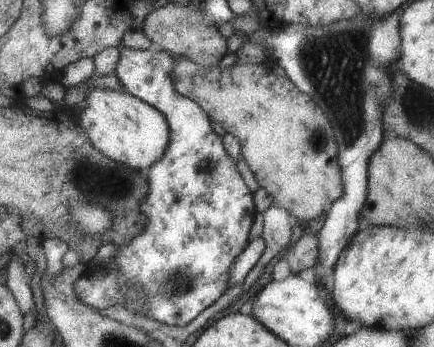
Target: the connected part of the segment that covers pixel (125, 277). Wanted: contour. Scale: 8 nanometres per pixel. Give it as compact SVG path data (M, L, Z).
M120 45L118 49L122 51L122 59L120 59L116 75L123 86L123 90L134 95L136 98L139 98L141 101L147 102L149 105L156 107L166 117L171 130L170 144L166 149L164 156L156 164L150 167L150 171L148 171L151 191L150 196L143 204L143 213L147 216L147 229L138 238L135 238L130 243L130 246L121 249L121 255L114 266L111 266L110 268L99 266L96 268L98 269L98 273L87 273L80 278L79 281L76 281L75 293L84 304L100 310L118 304L123 306L129 287L134 284L140 284L149 293L149 299L145 304L145 311L143 312L146 317L153 318L162 324L185 326L188 325L190 321L192 322L193 319L197 319L198 315L200 315L202 311L208 310L213 304L216 304L216 301L219 301L228 291L230 287L230 271L233 270L237 258L247 249L251 241L250 233L253 230L254 221L257 219L258 213L257 204L255 203L255 193L252 192L249 184L246 183L245 177L242 176L238 163L230 157L229 152L226 151L223 137L220 137L220 135L214 131L214 127L212 127L212 119L208 116L208 113L206 113L206 111L196 101L178 93L173 80L171 79L174 57L155 47L147 50L132 50Z

